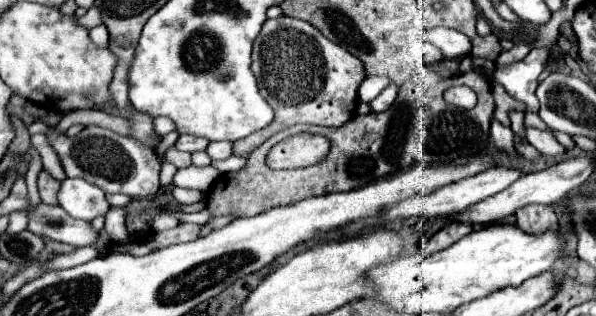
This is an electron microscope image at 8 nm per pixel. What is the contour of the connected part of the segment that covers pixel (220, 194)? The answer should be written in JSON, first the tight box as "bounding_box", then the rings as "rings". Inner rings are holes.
{"bounding_box":[206,69,494,217],"rings":[[[480,69],[454,75],[448,81],[428,71],[424,77],[414,77],[412,81],[416,83],[404,83],[398,89],[396,101],[384,113],[354,115],[348,123],[334,129],[316,127],[316,125],[292,125],[272,135],[248,155],[244,169],[236,173],[224,173],[216,179],[216,183],[210,189],[206,207],[212,211],[214,217],[220,217],[220,215],[252,217],[272,207],[294,205],[296,201],[302,201],[308,197],[358,189],[360,185],[368,185],[368,181],[376,181],[380,177],[408,169],[412,165],[446,165],[458,159],[470,159],[476,153],[486,151],[488,139],[490,139],[490,121],[494,113],[494,99],[490,91],[490,81]],[[450,85],[472,87],[478,93],[476,107],[470,111],[464,111],[464,109],[446,105],[446,101],[442,99],[442,93]],[[300,133],[320,133],[322,137],[328,137],[330,141],[328,157],[304,169],[286,169],[286,171],[270,169],[264,163],[270,147],[282,139],[288,139]]]}

